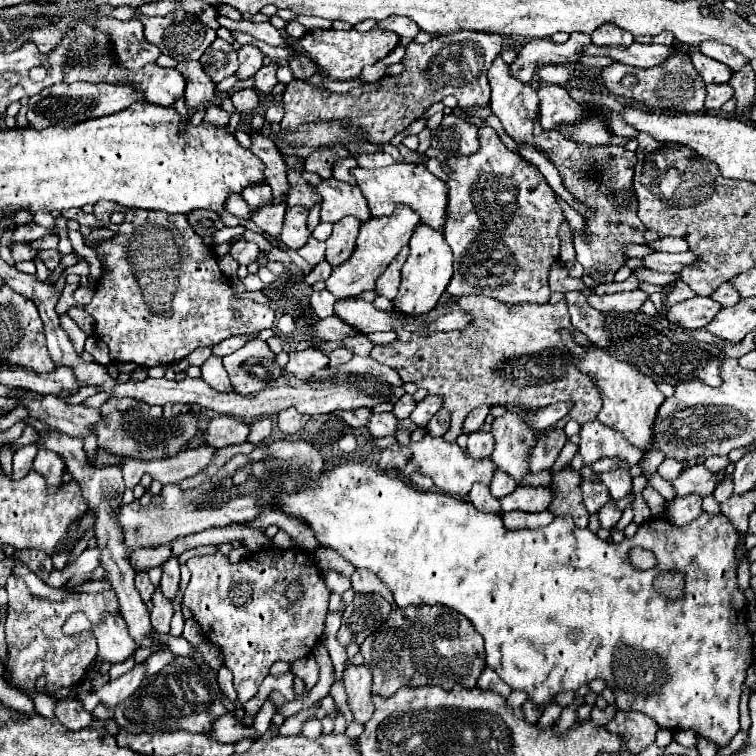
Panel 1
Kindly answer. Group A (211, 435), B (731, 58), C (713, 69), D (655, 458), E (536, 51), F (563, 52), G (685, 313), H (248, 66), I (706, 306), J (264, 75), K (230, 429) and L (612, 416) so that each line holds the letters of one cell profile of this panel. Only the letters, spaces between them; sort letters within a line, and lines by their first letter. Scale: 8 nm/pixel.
A K
B
C
D
E F
G I
H
J
L

